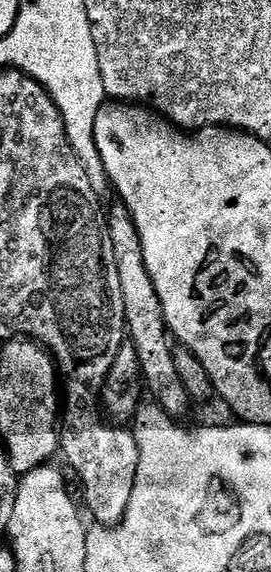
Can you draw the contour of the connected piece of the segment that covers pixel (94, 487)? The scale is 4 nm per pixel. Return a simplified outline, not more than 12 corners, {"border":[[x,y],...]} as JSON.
{"border":[[97,404],[64,409],[60,449],[93,520],[121,523],[140,459]]}

